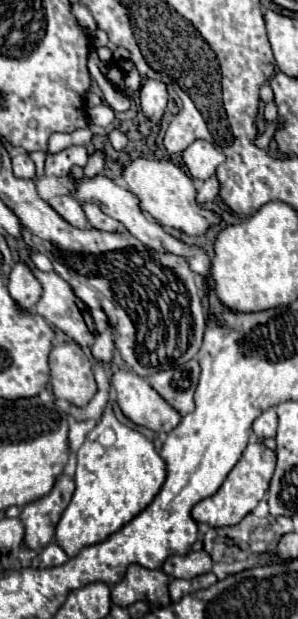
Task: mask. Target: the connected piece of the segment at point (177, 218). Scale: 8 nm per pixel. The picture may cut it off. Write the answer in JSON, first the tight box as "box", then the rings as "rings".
{"box":[123,157,221,237],"rings":[[[145,157],[135,159],[125,167],[123,179],[129,191],[139,197],[141,209],[149,213],[155,221],[159,221],[161,225],[179,229],[195,237],[195,235],[205,235],[209,227],[221,223],[221,215],[197,203],[197,191],[193,187],[193,181],[171,161],[155,161],[155,159],[145,159]]]}

